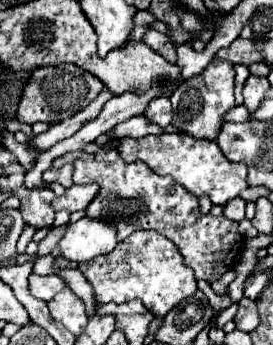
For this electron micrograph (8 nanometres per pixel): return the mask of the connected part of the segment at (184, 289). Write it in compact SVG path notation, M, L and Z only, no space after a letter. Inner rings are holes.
M155 230L133 232L111 254L81 262L79 270L93 284L99 304L123 304L139 298L145 308L157 318L163 318L173 306L177 306L177 302L189 298L197 290L193 270L183 264L177 246Z

